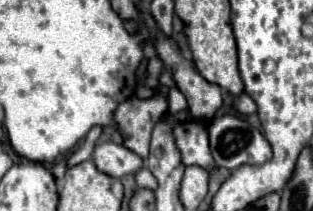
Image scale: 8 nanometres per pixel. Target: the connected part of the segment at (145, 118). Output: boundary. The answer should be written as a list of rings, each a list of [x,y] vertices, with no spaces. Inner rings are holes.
[[[164,86],[154,98],[150,100],[130,100],[122,102],[114,114],[114,122],[118,124],[124,146],[136,152],[140,158],[148,156],[148,144],[154,124],[166,114],[168,106],[168,88]]]

